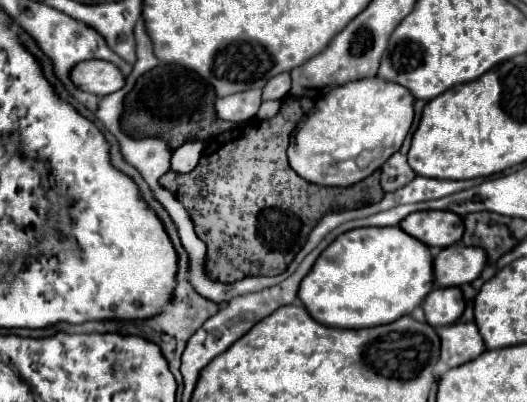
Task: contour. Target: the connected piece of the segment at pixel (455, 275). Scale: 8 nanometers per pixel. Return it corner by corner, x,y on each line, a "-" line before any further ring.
453,244
449,248
443,248
437,258
435,258
435,284
437,286
461,286
469,284
475,278
481,276
485,268
485,250
477,250
475,246
465,246
465,244

